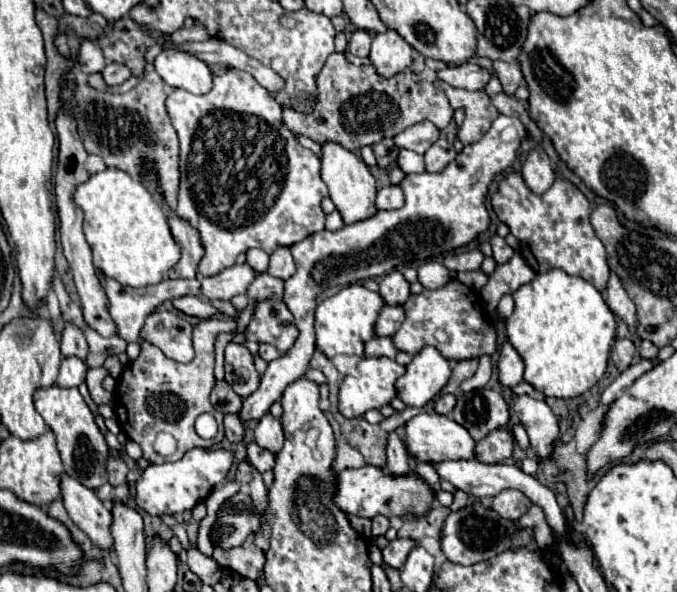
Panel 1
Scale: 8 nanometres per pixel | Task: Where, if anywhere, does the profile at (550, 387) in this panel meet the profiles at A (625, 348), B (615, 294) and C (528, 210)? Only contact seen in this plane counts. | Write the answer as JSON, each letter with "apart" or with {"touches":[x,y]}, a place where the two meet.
{"A":{"touches":[610,347]},"B":{"touches":[609,308]},"C":{"touches":[574,276]}}

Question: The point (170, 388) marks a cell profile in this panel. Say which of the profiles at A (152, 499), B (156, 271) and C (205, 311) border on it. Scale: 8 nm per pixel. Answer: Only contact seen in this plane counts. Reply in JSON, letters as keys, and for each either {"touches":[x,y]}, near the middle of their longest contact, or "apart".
{"A":{"touches":[185,452]},"B":"apart","C":{"touches":[207,318]}}

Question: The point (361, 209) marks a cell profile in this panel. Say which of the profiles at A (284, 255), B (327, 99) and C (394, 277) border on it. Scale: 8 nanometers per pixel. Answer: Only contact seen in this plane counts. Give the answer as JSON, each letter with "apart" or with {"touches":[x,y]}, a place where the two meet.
{"A":"apart","B":{"touches":[338,142]},"C":"apart"}

